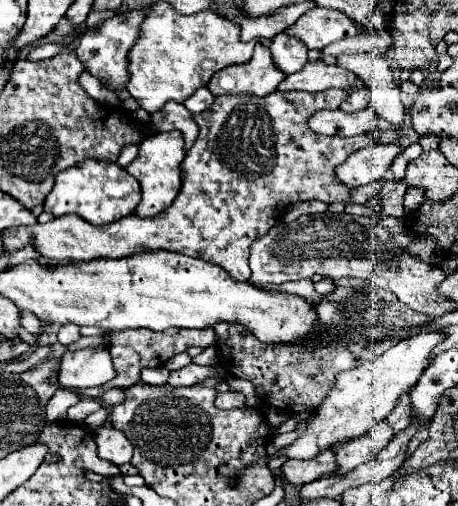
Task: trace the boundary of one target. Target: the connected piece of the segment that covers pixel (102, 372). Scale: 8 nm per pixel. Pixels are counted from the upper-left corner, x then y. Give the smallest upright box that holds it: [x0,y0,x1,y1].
[60,348,116,388]

